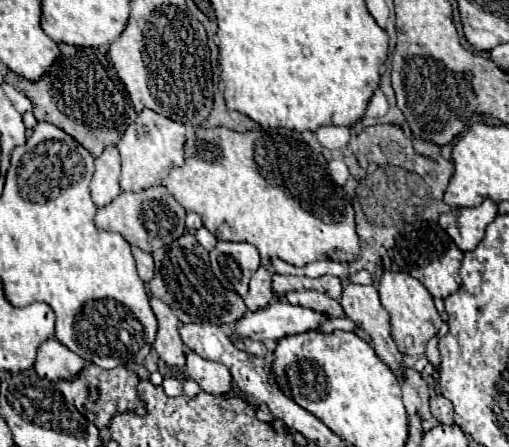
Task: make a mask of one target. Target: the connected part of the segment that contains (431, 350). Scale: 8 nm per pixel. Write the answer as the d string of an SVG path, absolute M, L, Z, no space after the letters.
M431 338L429 340L426 345L425 355L430 360L430 364L437 369L438 364L440 364L440 358L438 358L438 338Z

